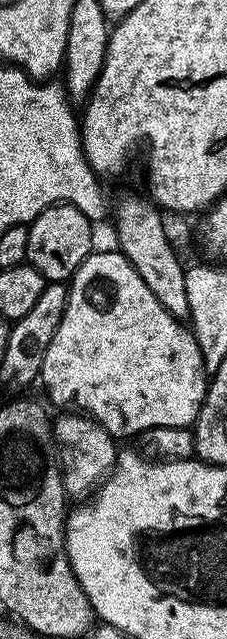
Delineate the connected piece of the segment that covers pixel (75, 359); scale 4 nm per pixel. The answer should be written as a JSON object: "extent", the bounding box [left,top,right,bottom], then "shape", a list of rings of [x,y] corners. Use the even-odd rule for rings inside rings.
{"extent":[41,248,209,439],"shape":[[[115,248],[112,250],[96,249],[79,265],[67,287],[65,316],[61,316],[61,324],[57,324],[57,332],[53,332],[53,341],[49,343],[49,349],[45,351],[45,360],[43,361],[41,383],[43,382],[48,396],[51,397],[50,405],[52,407],[54,407],[53,405],[63,406],[59,408],[86,414],[95,422],[100,422],[111,434],[123,439],[129,437],[130,434],[138,436],[144,430],[154,426],[190,427],[199,414],[201,404],[207,395],[208,381],[209,375],[202,360],[201,348],[198,347],[190,325],[184,324],[169,312],[165,312],[165,308],[161,308],[161,300],[157,300],[157,296],[153,296],[153,292],[149,292],[145,280],[141,280],[141,276],[137,276],[133,264],[129,264],[129,260],[122,252]]]}

